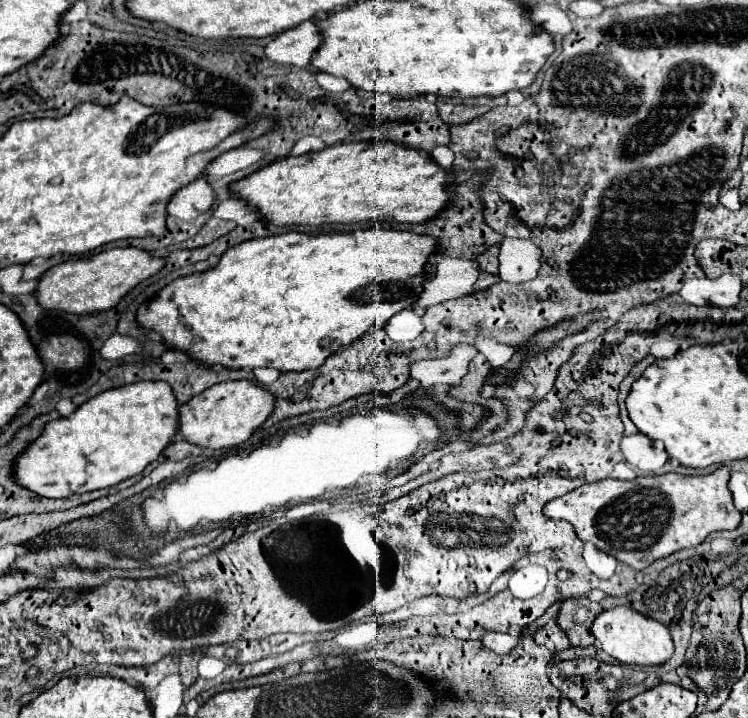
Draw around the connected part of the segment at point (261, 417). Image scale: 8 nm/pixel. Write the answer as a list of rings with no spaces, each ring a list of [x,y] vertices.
[[[225,381],[181,405],[179,411],[179,435],[183,435],[189,443],[209,449],[231,449],[245,443],[253,431],[267,421],[267,417],[275,411],[275,395],[271,395],[271,391],[261,387],[257,381]]]

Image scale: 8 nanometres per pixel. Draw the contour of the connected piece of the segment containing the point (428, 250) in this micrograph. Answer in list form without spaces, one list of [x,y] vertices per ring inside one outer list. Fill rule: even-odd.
[[[357,229],[351,233],[319,233],[319,235],[289,231],[289,233],[281,233],[281,235],[251,239],[251,241],[243,241],[235,247],[229,247],[221,255],[221,261],[215,269],[211,269],[207,273],[195,273],[189,277],[181,277],[181,279],[175,279],[173,283],[169,283],[155,299],[151,299],[147,305],[139,307],[137,321],[145,329],[153,329],[153,331],[161,333],[167,345],[187,351],[193,359],[207,363],[207,365],[223,365],[223,367],[231,367],[231,369],[273,367],[277,371],[317,369],[325,363],[327,357],[331,357],[333,353],[351,345],[353,341],[361,339],[361,335],[367,333],[371,327],[381,329],[387,325],[387,321],[393,315],[411,307],[425,289],[425,281],[427,281],[425,265],[429,263],[429,257],[437,253],[437,249],[439,249],[439,239],[435,239],[431,235],[417,235],[411,231],[387,231],[387,229]]]

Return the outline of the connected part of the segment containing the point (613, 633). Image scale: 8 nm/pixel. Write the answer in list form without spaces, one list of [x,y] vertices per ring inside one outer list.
[[[617,605],[599,613],[593,621],[593,635],[611,657],[627,665],[659,665],[673,655],[673,639],[669,629],[661,621],[645,617],[633,607]]]

